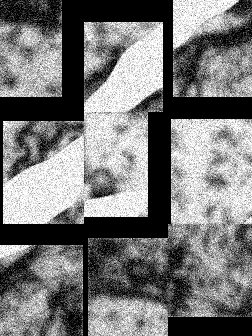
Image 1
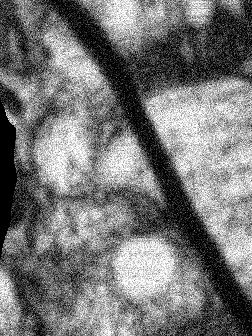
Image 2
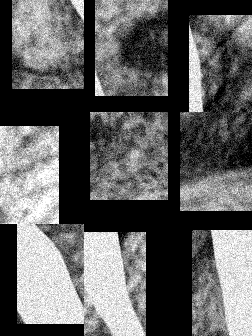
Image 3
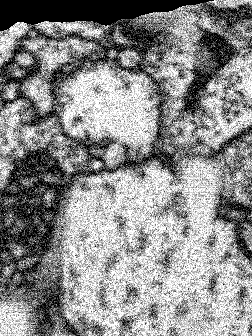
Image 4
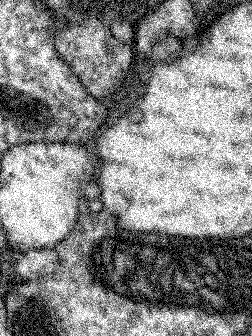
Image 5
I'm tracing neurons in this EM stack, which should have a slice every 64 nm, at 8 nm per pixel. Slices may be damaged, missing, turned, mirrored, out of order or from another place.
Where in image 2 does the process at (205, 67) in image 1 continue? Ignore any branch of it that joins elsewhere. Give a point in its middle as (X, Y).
(165, 300)

